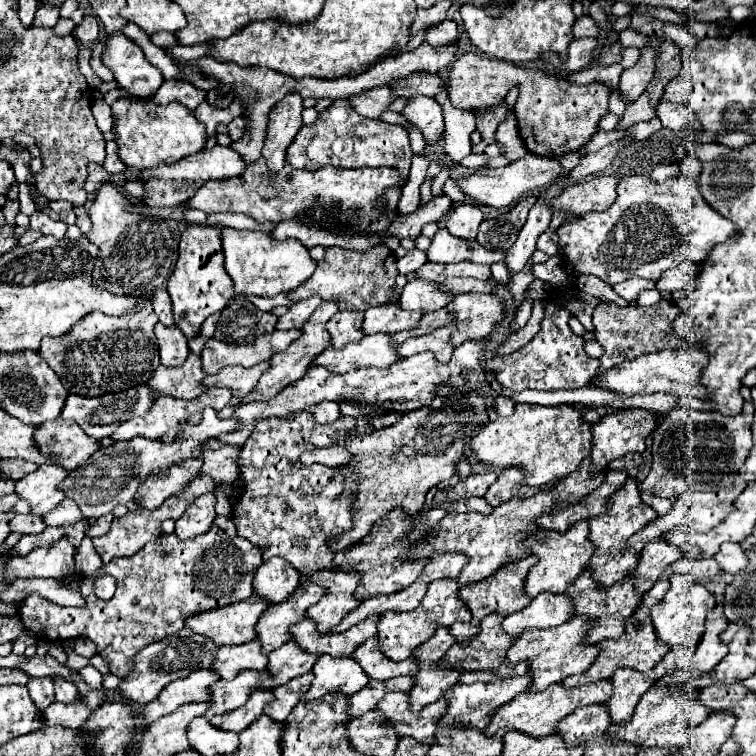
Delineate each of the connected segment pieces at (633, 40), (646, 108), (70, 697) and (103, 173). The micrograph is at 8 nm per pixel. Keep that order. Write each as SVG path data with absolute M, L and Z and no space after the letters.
M629 28L621 32L619 40L621 40L623 46L635 46L635 48L641 48L641 46L647 44L647 36L643 36L643 34L635 32L635 30L629 30Z
M643 92L639 96L639 100L635 100L633 104L627 104L627 110L619 122L619 130L625 130L637 122L649 122L651 118L655 118L655 106L649 100L649 92Z
M55 678L53 682L55 682L55 696L57 696L59 702L63 702L63 704L75 704L75 702L79 702L77 700L79 698L77 688L71 682L67 682L63 678Z
M89 164L89 178L87 178L85 190L95 192L97 188L101 188L107 182L111 182L111 174L101 164Z

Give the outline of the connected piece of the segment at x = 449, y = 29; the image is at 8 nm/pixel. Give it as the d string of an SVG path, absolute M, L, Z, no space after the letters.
M443 20L441 24L429 28L429 30L427 30L427 42L429 42L433 48L457 44L457 42L459 42L457 22L453 22L453 20Z

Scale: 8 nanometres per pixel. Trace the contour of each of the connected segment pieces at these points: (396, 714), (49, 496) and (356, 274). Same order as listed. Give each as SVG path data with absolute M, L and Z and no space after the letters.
M391 692L377 706L389 722L395 724L399 736L413 736L419 742L433 744L437 724L447 712L447 698L439 698L427 708L421 708L417 714L411 712L409 694L407 692Z
M43 464L33 474L23 476L17 482L15 492L31 504L31 514L43 516L65 498L65 492L59 488L59 484L67 474L69 472L57 464Z
M373 246L367 252L347 250L347 248L327 248L327 254L321 262L317 262L315 274L301 284L297 290L293 290L289 296L293 300L303 300L313 294L319 294L323 300L335 300L339 302L339 308L351 308L355 312L365 312L369 306L385 304L385 300L391 300L395 278L397 278L397 258L393 252L385 246Z

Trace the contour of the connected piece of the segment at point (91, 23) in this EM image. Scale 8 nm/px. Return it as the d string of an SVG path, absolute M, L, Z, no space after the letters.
M85 16L83 22L79 26L75 26L73 36L81 42L81 44L91 44L97 40L99 36L99 24L95 20L95 16Z

